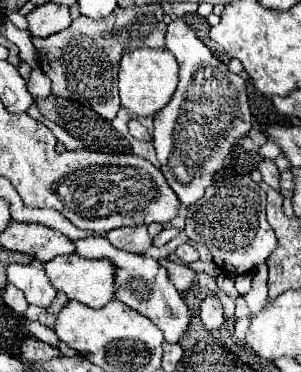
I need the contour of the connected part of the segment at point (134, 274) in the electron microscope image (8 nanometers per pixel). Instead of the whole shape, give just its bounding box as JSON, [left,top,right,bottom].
[74,236,192,344]

